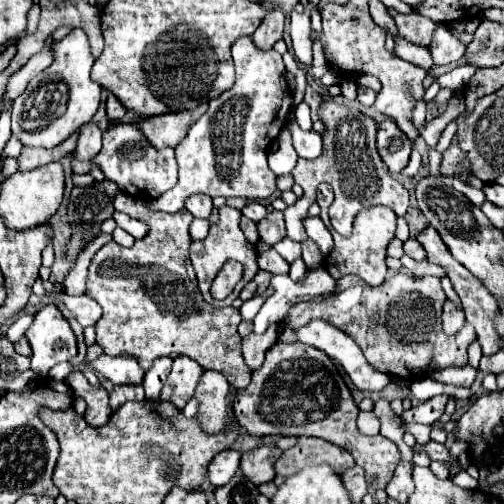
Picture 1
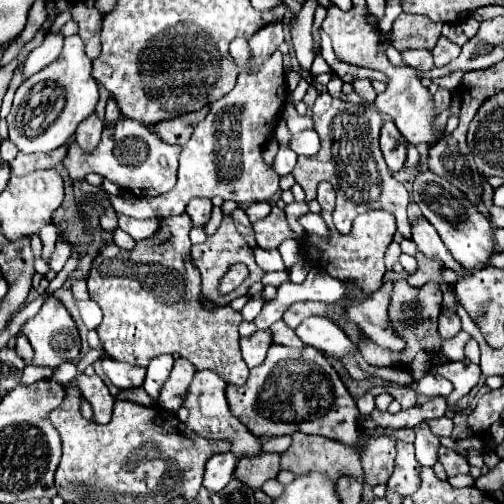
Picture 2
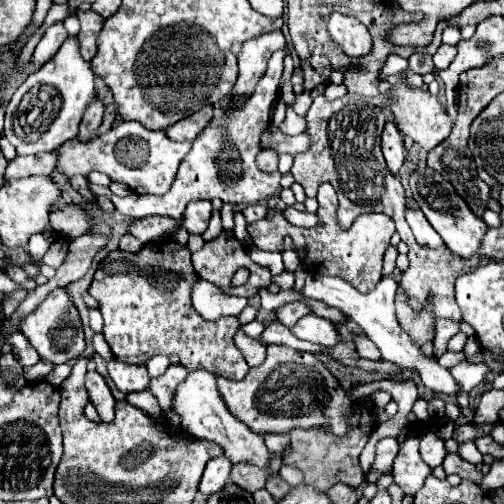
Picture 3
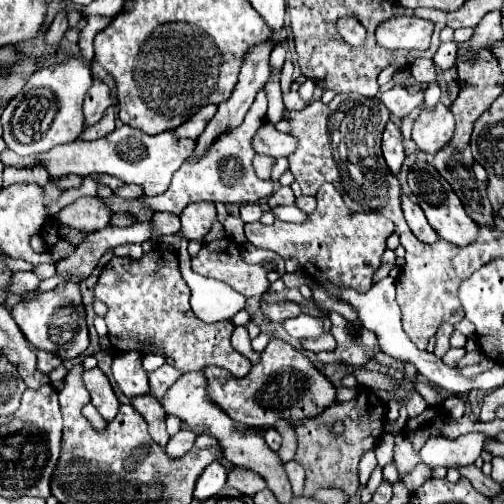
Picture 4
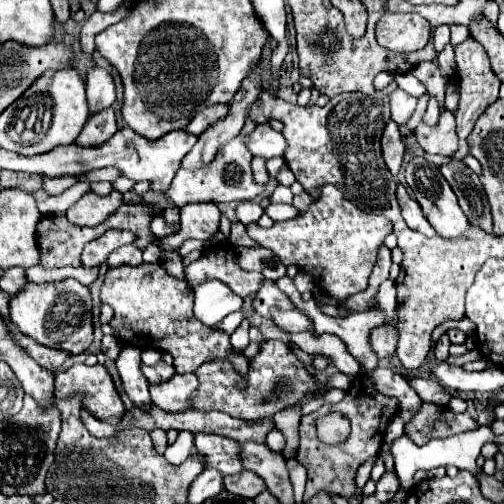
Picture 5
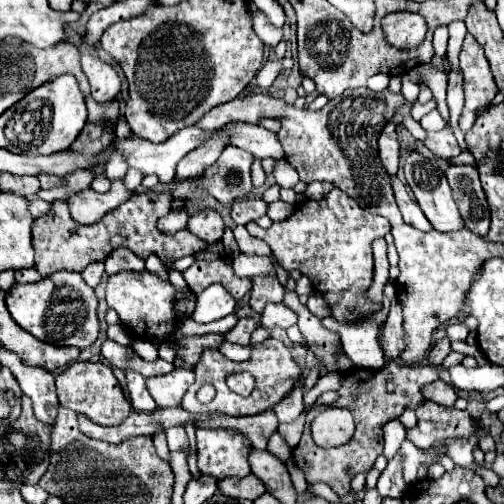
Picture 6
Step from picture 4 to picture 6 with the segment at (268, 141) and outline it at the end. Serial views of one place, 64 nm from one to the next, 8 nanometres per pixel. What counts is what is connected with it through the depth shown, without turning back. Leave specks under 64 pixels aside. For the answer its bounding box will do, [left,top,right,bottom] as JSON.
[228,120,284,160]

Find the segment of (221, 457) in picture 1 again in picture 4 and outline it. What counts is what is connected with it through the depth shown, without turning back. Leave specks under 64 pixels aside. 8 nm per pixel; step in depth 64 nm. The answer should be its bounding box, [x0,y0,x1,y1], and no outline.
[194,462,228,500]

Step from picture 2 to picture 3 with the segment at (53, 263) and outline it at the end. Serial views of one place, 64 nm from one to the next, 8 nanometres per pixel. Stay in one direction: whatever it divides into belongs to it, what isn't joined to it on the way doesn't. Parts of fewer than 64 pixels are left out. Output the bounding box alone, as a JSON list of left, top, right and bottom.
[42,237,70,269]

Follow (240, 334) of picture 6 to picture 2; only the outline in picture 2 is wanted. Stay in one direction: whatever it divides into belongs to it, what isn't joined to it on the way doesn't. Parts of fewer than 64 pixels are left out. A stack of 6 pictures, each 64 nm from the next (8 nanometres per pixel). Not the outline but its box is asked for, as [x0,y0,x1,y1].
[240,330,272,368]

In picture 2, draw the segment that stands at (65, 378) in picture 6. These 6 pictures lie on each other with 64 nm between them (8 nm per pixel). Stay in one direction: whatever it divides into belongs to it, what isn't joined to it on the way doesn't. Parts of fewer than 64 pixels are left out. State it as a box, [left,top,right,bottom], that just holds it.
[78,376,114,424]

